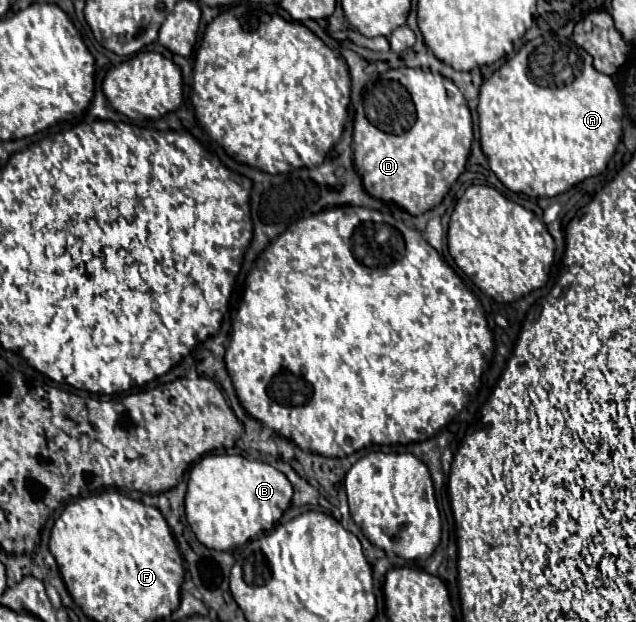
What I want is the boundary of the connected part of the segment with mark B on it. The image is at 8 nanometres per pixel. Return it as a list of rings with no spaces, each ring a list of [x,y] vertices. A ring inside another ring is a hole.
[[[206,455],[192,469],[186,493],[186,519],[202,545],[208,549],[228,551],[246,541],[256,539],[260,533],[274,529],[282,513],[290,507],[292,485],[284,473],[262,461],[248,461],[242,455]]]

